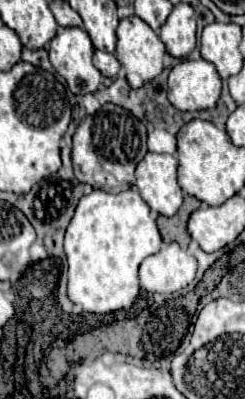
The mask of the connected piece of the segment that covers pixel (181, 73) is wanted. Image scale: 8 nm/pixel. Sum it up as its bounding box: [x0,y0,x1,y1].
[168,60,222,112]

